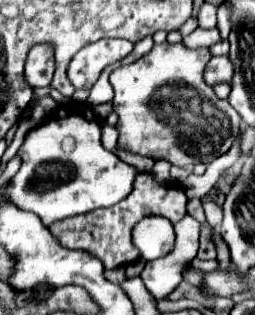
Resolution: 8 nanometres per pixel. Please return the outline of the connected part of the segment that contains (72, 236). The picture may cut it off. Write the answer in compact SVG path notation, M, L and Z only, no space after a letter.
M139 173L133 185L133 193L127 199L107 209L97 209L85 215L75 215L69 219L55 221L49 225L49 231L61 243L65 243L67 249L89 251L91 255L101 259L107 269L115 269L135 263L139 259L139 251L131 241L131 231L143 217L161 215L171 219L171 223L177 223L179 219L183 219L185 213L187 213L187 197L179 185L157 185L151 173Z

